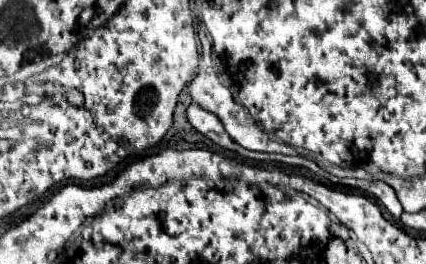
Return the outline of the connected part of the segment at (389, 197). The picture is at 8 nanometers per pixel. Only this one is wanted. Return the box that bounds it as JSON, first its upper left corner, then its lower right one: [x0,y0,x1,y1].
[347,179,403,219]

